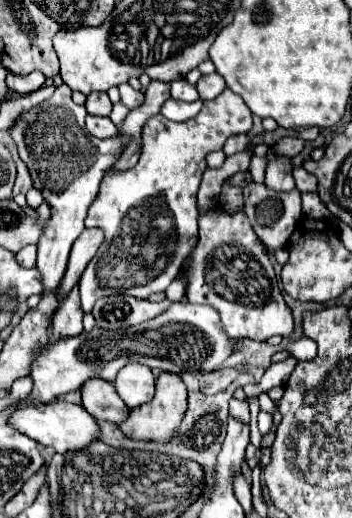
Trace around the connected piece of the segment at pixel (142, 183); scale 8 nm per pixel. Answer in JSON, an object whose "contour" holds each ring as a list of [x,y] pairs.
{"contour":[[[231,89],[211,101],[203,101],[203,109],[189,121],[175,123],[163,115],[147,121],[139,163],[133,169],[111,171],[103,177],[85,219],[85,227],[101,227],[105,233],[105,241],[79,281],[81,309],[85,313],[91,313],[97,299],[113,293],[147,299],[169,287],[175,273],[179,273],[183,257],[195,247],[197,189],[207,169],[205,155],[223,149],[227,137],[249,133],[251,127],[251,111]]]}

